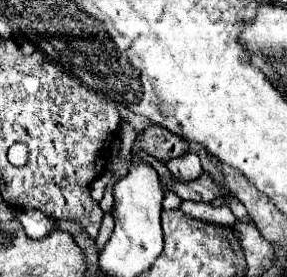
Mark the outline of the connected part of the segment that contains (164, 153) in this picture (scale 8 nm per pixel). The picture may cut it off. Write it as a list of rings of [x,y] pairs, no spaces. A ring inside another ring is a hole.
[[[157,124],[145,128],[143,132],[137,132],[135,144],[139,146],[139,150],[157,158],[159,162],[167,162],[171,158],[183,156],[189,150],[189,144],[181,136],[169,132],[167,128],[161,128]]]

